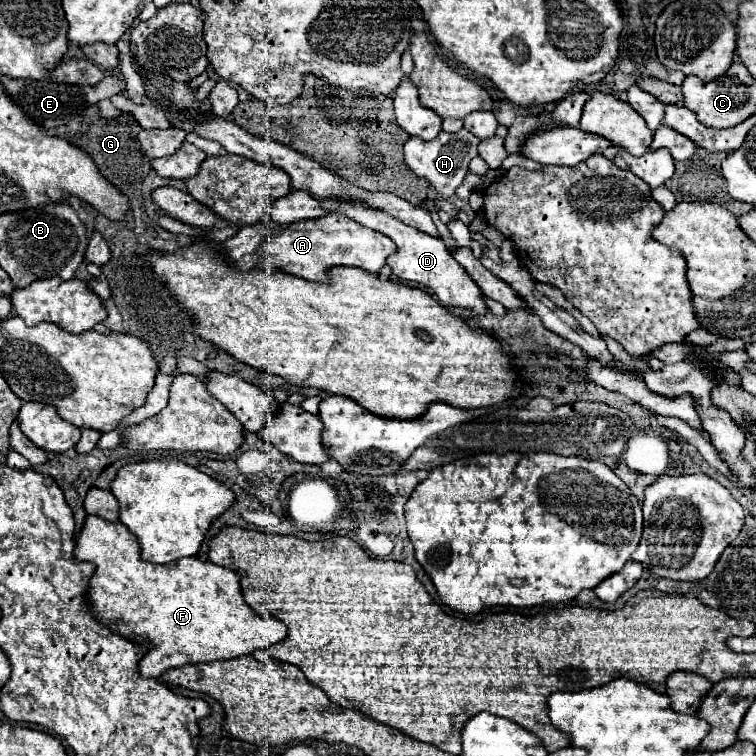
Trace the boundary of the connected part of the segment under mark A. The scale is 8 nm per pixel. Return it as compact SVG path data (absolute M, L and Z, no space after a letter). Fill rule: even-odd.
M327 212L321 218L289 224L279 236L267 240L263 244L263 268L283 270L315 282L327 282L327 270L331 266L355 266L369 274L377 274L393 254L395 246L389 236L369 230L345 214Z

